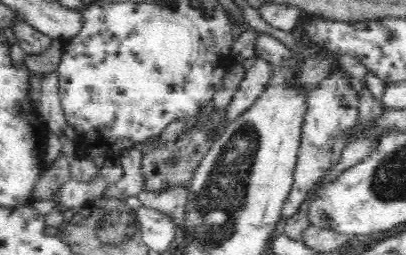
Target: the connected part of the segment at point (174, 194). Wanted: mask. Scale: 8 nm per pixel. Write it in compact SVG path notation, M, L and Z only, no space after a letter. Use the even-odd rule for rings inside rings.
M179 185L169 187L164 191L141 191L136 195L143 206L163 212L172 217L174 221L183 221L189 201L188 189L190 187Z

